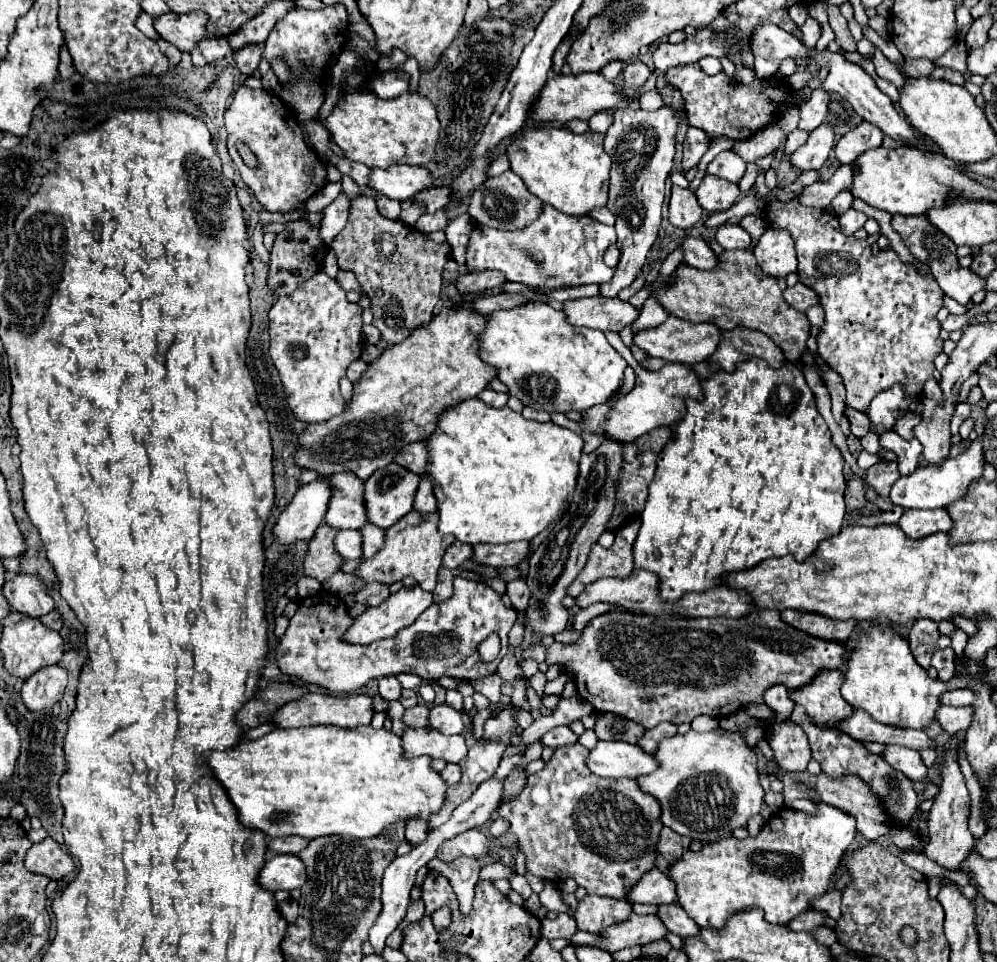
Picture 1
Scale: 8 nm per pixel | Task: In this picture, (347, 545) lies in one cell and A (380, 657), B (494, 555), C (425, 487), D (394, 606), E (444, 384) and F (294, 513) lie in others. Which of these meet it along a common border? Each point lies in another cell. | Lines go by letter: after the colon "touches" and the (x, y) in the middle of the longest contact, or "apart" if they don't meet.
A: apart
B: apart
C: apart
D: apart
E: touches (347, 529)
F: apart

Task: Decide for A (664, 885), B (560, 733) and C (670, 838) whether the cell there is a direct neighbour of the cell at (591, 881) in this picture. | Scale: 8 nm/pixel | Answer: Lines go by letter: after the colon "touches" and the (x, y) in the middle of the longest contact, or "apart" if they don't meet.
A: touches (637, 882)
B: touches (566, 744)
C: touches (656, 846)

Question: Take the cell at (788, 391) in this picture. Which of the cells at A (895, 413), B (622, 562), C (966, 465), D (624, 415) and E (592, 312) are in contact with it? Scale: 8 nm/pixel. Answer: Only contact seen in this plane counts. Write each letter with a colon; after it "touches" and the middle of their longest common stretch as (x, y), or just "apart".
A: apart
B: touches (634, 542)
C: apart
D: touches (692, 399)
E: apart

